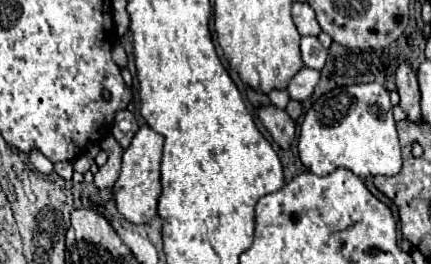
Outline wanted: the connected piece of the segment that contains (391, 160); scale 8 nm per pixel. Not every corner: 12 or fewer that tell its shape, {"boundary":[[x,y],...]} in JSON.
{"boundary":[[337,87],[305,113],[299,159],[323,177],[397,175],[389,91]]}

